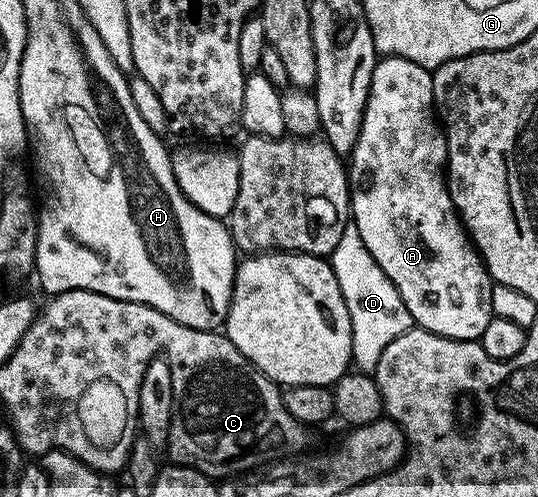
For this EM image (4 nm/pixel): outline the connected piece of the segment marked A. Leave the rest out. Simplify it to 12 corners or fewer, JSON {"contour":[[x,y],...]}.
{"contour":[[374,67],[350,221],[419,328],[475,341],[494,284],[448,194],[432,73]]}

